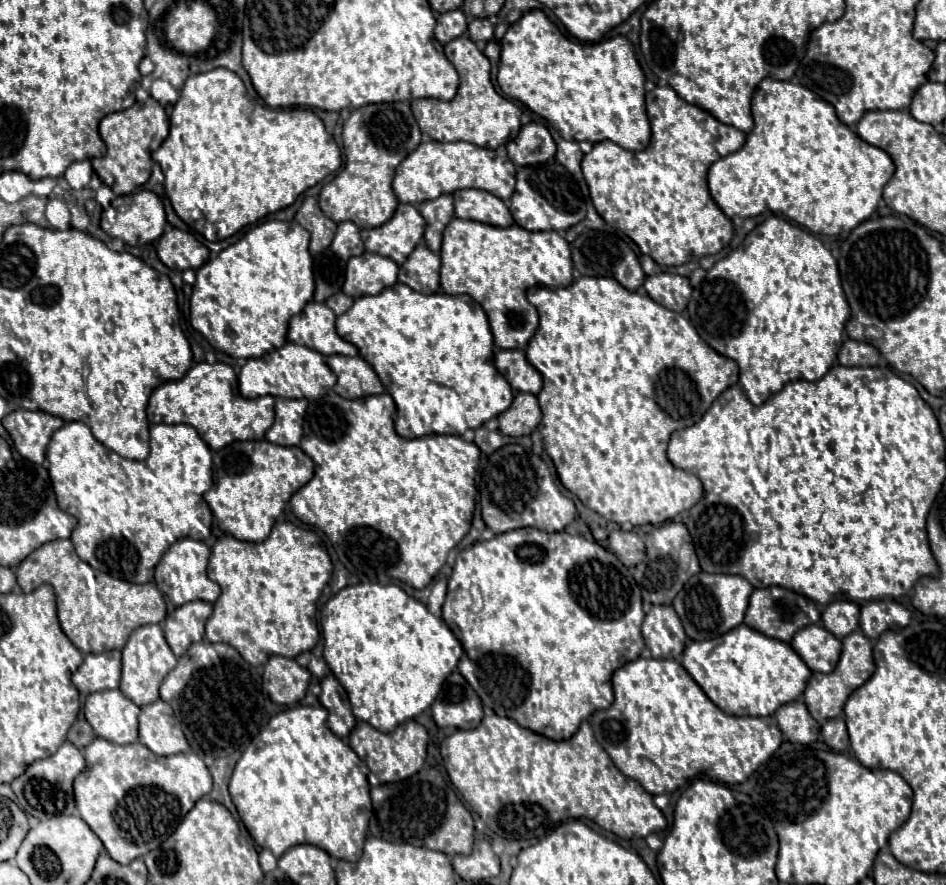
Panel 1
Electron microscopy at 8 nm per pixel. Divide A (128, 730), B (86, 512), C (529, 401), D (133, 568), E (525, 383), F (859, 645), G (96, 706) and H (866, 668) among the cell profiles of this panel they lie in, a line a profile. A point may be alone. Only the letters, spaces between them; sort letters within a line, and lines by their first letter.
A G
B D
C
E
F H

